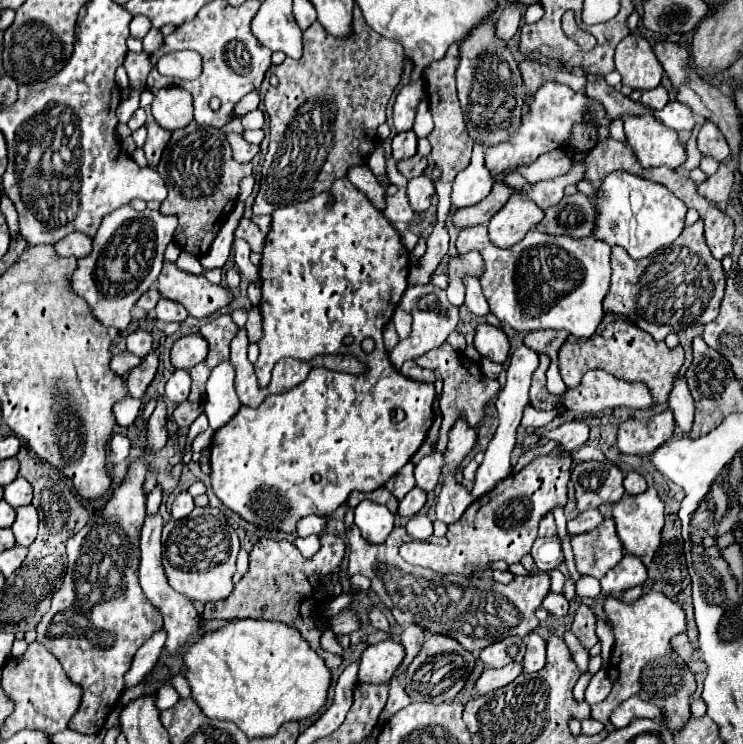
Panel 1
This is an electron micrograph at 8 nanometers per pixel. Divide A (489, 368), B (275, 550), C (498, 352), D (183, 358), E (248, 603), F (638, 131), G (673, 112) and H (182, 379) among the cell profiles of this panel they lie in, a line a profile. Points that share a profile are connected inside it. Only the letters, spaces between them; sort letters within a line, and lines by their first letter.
A
B E
C
D
F
G
H

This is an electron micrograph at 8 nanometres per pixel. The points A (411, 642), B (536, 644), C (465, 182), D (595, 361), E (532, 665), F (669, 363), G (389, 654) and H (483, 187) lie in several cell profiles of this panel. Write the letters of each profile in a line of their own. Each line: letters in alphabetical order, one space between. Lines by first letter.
A
B E
C H
D F
G

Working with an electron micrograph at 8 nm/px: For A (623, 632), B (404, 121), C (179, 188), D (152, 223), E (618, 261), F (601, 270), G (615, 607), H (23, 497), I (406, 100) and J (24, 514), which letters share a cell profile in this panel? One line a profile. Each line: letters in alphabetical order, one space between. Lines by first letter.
A G
B I
C
D
E
F
H
J

